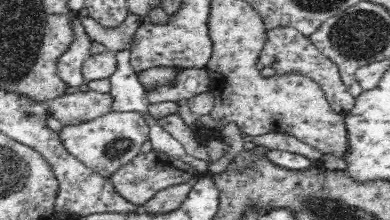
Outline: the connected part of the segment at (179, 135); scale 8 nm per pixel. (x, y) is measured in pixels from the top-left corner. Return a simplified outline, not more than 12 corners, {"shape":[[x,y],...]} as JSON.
{"shape":[[178,113],[156,120],[194,158],[209,160],[204,145]]}

